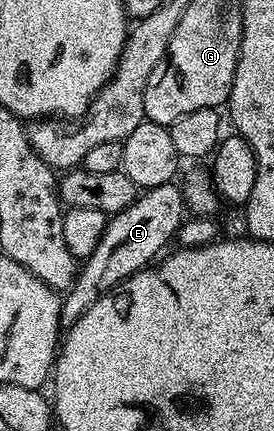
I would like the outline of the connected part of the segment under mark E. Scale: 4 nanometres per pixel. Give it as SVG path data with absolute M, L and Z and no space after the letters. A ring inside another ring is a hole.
M175 183L141 191L136 200L126 206L126 210L111 213L98 246L94 246L94 254L79 265L75 280L63 293L60 302L61 329L74 326L74 322L78 322L78 318L94 306L102 294L149 267L169 247L167 244L174 240L185 219L184 194Z

